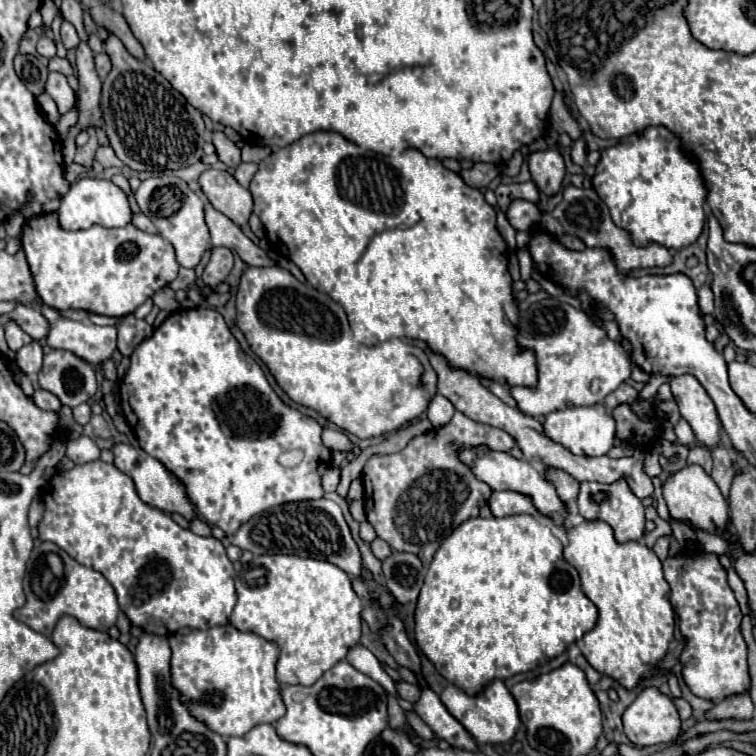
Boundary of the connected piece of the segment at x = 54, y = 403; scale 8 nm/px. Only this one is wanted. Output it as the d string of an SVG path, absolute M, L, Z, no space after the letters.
M38 389L38 391L34 393L34 403L36 403L42 411L54 411L54 413L58 413L60 407L62 407L62 403L56 399L56 395L52 395L52 393L44 391L44 389Z

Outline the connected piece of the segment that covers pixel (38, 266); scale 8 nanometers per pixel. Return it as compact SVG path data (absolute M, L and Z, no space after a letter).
M40 213L32 219L26 219L22 225L22 247L26 253L26 261L34 279L34 289L38 297L50 305L52 309L84 309L96 315L108 317L124 317L134 313L148 297L156 291L172 283L178 275L178 261L172 245L166 243L160 235L148 235L134 227L106 229L94 225L84 231L66 231L58 223L58 213Z

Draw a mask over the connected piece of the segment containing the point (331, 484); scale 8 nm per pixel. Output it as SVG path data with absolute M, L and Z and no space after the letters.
M328 467L322 475L322 487L324 491L336 491L336 485L340 481L340 469L336 467Z

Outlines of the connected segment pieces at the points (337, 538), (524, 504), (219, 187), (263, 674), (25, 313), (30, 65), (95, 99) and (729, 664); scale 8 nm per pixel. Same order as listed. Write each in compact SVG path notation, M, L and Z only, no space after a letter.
M324 497L316 501L284 503L266 509L254 515L248 523L244 523L232 537L232 543L238 545L240 549L252 551L254 555L284 553L284 555L300 555L300 557L330 561L340 569L344 569L348 575L356 575L356 571L360 571L362 567L360 551L350 535L350 529L342 517L340 507Z
M492 491L492 497L488 499L490 511L494 517L508 517L516 513L528 513L528 515L540 515L534 507L532 499L518 491Z
M206 169L198 177L198 183L214 209L224 213L236 225L248 223L252 213L252 195L234 179L234 175L220 169Z
M224 625L208 631L190 631L188 635L172 635L170 649L172 687L178 689L180 699L188 705L190 713L210 731L222 737L246 735L254 725L274 723L280 715L284 715L284 701L280 699L280 685L276 681L276 659L280 655L280 647L274 641L268 641L256 633L238 631L232 625Z
M18 303L16 309L6 315L6 321L18 323L18 327L21 327L34 341L42 341L46 337L46 333L48 333L48 321L32 305Z
M18 53L14 57L14 69L16 69L16 75L22 79L22 83L34 95L38 95L44 89L48 69L34 55L22 55L22 53Z
M80 33L80 45L76 49L76 69L78 69L78 107L80 117L76 127L70 133L78 133L80 129L88 129L90 125L102 125L102 111L100 111L100 87L102 81L94 69L94 53L88 47L88 35Z
M684 549L676 557L668 557L664 563L664 577L670 585L670 603L674 607L674 613L678 617L678 629L682 637L686 639L686 645L678 657L682 665L682 679L686 681L688 689L708 701L726 699L730 695L736 695L740 691L746 691L750 687L750 673L748 673L748 647L742 637L740 625L742 625L742 611L738 607L738 601L734 597L734 591L728 585L726 569L720 565L720 559L716 553L704 553L704 551L690 551Z

